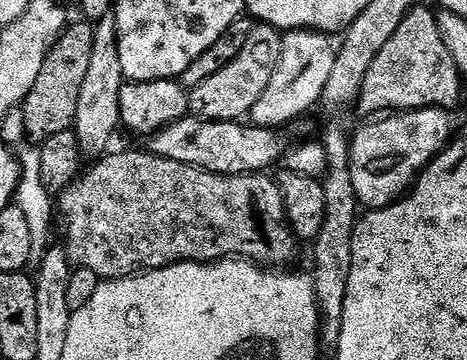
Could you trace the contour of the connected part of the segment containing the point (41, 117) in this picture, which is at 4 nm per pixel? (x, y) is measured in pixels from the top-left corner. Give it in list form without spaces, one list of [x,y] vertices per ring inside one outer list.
[[[79,22],[64,28],[60,40],[52,46],[42,64],[38,81],[34,81],[34,89],[30,89],[24,98],[22,112],[25,117],[25,133],[33,144],[42,144],[57,133],[73,130],[78,113],[78,96],[82,90],[82,81],[90,70],[90,49],[94,45],[93,28],[87,22]]]

